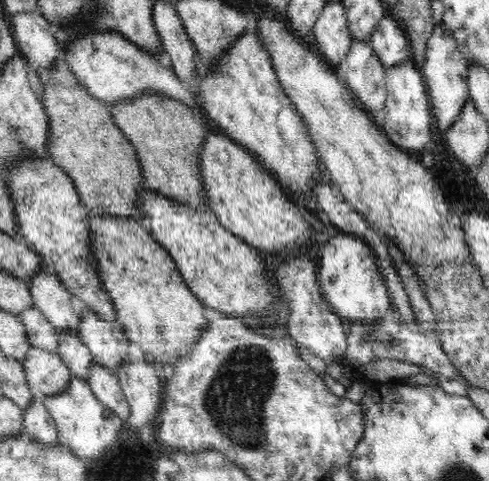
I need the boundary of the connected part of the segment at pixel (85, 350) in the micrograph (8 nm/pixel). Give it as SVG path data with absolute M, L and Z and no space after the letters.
M59 330L58 334L58 354L69 368L70 373L86 381L89 378L90 366L95 360L92 358L90 349L82 342L78 334Z

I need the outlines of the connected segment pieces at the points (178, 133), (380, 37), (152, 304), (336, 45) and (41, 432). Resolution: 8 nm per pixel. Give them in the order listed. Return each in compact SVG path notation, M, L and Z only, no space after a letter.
M155 92L138 94L132 100L122 100L108 108L116 125L136 149L146 189L163 194L183 206L209 209L200 172L200 148L209 134L208 126L193 110L179 100Z
M385 15L371 33L371 44L376 56L385 69L411 57L406 33L391 15Z
M88 212L88 234L92 241L93 258L99 268L101 284L115 305L117 322L122 324L125 335L140 346L148 362L161 362L167 367L174 365L174 362L200 338L200 332L209 324L212 313L192 293L176 262L153 238L152 231L141 220Z
M341 1L327 2L320 13L310 38L316 53L334 67L342 62L353 42L347 27L344 5Z
M34 395L24 410L23 430L29 438L42 444L59 444L56 423L40 395Z

